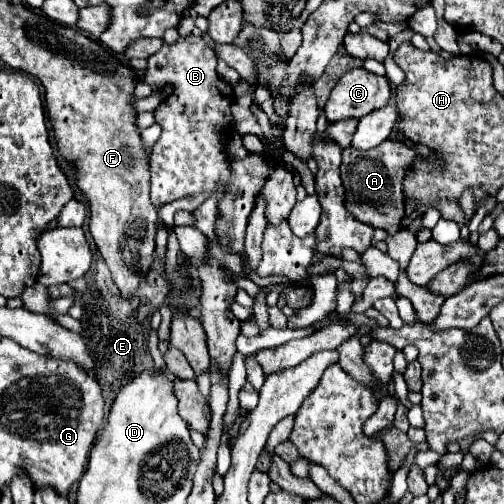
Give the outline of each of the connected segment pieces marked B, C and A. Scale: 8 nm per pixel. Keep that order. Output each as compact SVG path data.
M194 34L188 36L188 38L180 38L176 44L164 44L164 46L160 48L160 52L156 52L154 56L148 58L148 68L146 68L144 76L142 76L142 82L150 84L156 92L162 90L166 84L172 84L172 86L174 86L174 92L156 108L156 122L162 126L162 136L160 136L160 140L154 144L152 156L150 156L150 172L152 172L150 200L152 200L152 204L158 208L158 206L162 206L162 204L168 204L168 202L172 202L172 200L178 200L178 198L182 198L182 196L186 196L186 194L196 194L196 192L216 194L216 198L220 200L220 196L224 196L224 180L228 180L228 164L230 164L230 162L228 162L228 154L226 154L226 142L228 142L228 124L232 122L232 114L230 114L232 92L224 92L224 90L222 90L222 82L220 82L220 78L218 78L218 74L216 74L216 54L214 54L214 50L202 40L202 36L194 36Z
M354 68L346 72L332 88L324 114L328 122L362 118L384 108L390 98L392 88L386 76L376 76L366 68Z
M386 140L372 150L358 150L354 146L342 150L340 176L346 188L346 210L352 216L356 216L360 222L370 224L372 228L380 228L388 234L396 234L404 218L402 180L404 180L404 172L408 170L408 164L414 158L416 154L412 148L392 140Z

